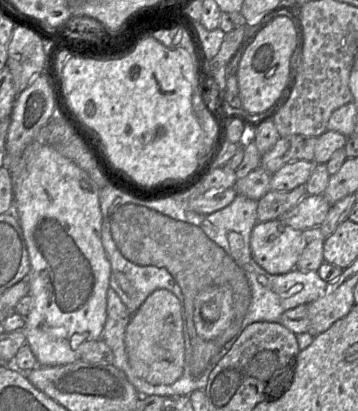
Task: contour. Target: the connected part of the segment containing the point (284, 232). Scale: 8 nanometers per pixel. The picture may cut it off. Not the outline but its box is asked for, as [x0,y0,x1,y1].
[251,219,303,274]

